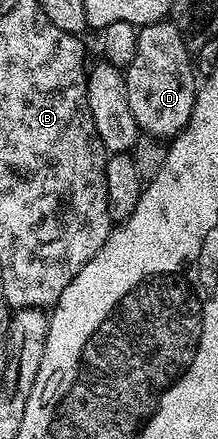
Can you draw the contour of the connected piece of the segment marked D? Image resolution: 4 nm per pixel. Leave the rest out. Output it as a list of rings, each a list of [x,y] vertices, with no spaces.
[[[169,19],[158,20],[154,24],[143,24],[138,28],[136,42],[136,58],[124,69],[126,85],[128,86],[128,106],[132,106],[132,114],[136,118],[139,129],[145,135],[159,138],[173,138],[183,132],[192,118],[194,103],[200,87],[196,75],[196,64],[192,59],[192,49],[178,25]]]

